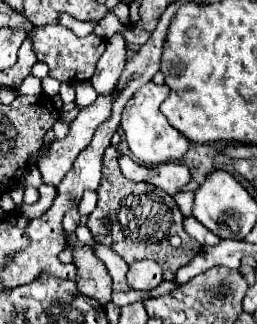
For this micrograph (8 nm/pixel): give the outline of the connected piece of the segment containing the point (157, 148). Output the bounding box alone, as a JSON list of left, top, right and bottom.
[120,82,190,166]

